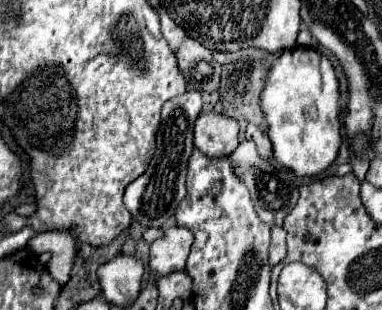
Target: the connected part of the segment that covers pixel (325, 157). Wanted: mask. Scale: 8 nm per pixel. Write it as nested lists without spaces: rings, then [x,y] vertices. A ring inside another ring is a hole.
[[[295,46],[293,50],[283,50],[279,60],[269,70],[265,88],[261,92],[261,110],[269,124],[269,140],[273,144],[273,154],[279,164],[289,168],[297,178],[317,176],[325,172],[337,158],[341,146],[341,92],[339,78],[327,56],[319,56],[313,48]]]

